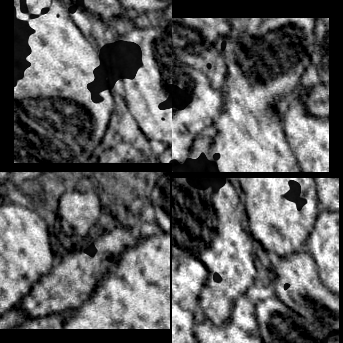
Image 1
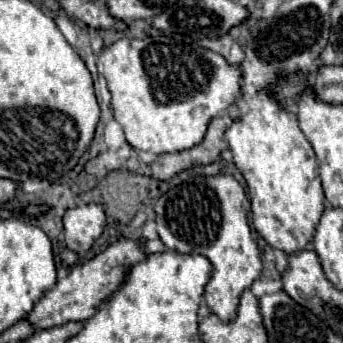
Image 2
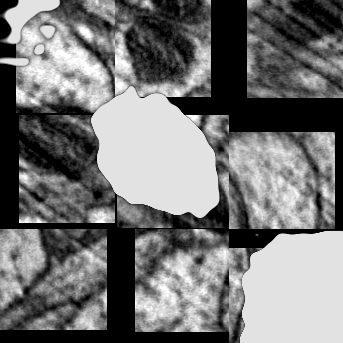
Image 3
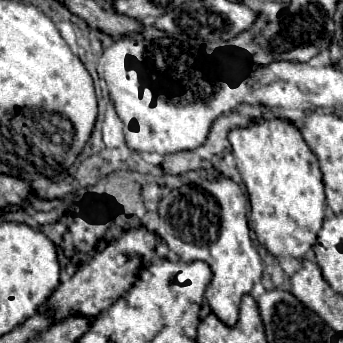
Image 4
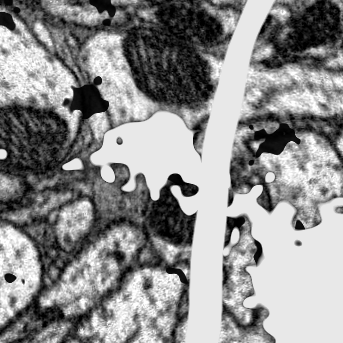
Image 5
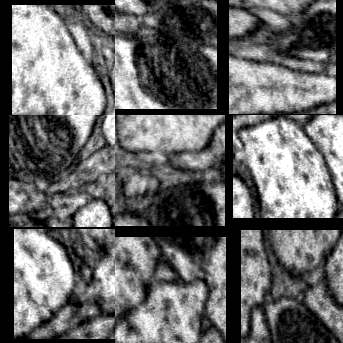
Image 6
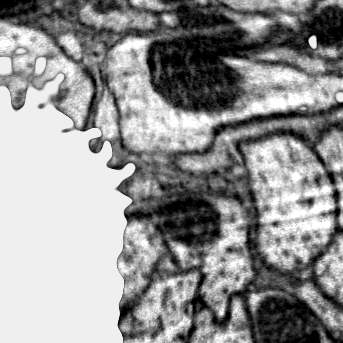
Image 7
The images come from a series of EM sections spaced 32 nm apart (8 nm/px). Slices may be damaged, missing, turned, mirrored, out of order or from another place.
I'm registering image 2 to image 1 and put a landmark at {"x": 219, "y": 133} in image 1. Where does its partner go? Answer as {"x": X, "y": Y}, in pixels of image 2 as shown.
{"x": 233, "y": 116}

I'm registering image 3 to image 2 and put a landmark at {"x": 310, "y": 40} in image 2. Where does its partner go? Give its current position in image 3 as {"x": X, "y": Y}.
{"x": 328, "y": 27}

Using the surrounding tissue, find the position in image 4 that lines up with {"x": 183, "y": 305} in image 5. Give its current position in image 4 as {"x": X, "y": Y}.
{"x": 205, "y": 306}

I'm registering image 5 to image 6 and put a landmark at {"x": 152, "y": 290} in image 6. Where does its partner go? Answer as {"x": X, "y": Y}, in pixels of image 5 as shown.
{"x": 132, "y": 278}

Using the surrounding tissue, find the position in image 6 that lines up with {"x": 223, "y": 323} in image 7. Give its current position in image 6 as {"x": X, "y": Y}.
{"x": 246, "y": 338}

